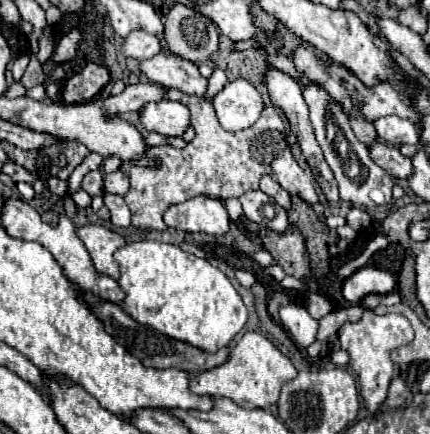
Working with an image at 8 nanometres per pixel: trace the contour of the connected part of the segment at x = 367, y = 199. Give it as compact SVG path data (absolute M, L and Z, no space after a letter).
M306 85L302 87L302 95L304 101L310 107L310 121L316 133L316 139L324 151L326 163L330 165L338 187L340 187L340 199L348 201L352 205L360 205L360 207L378 207L378 205L386 205L392 201L392 187L394 187L394 179L382 169L378 167L370 155L368 149L362 141L356 139L356 135L350 129L348 117L342 109L340 103L336 103L322 87L318 85Z

